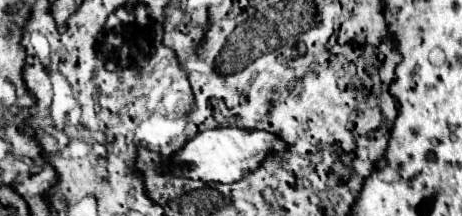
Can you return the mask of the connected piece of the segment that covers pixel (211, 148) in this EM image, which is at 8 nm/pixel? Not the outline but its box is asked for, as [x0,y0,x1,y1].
[163,127,287,183]

